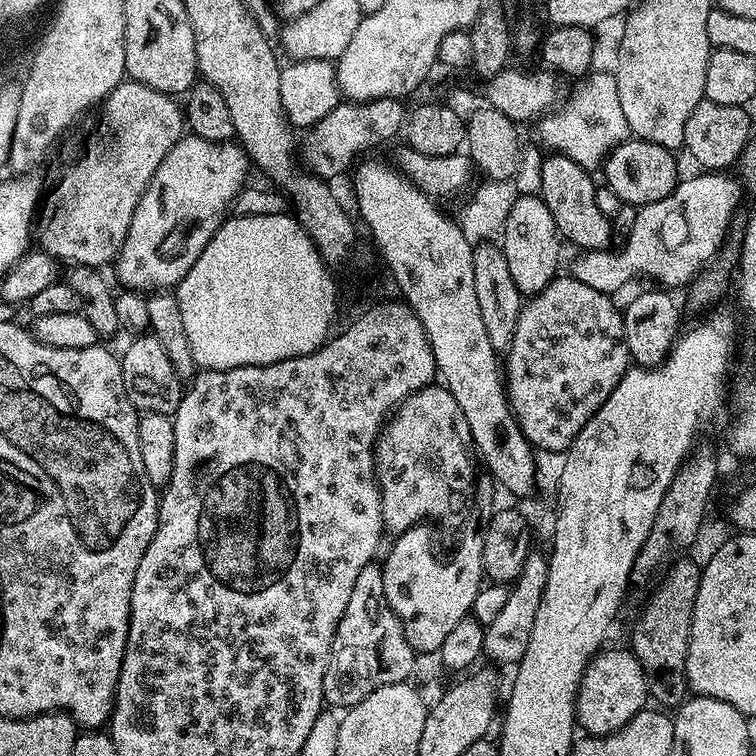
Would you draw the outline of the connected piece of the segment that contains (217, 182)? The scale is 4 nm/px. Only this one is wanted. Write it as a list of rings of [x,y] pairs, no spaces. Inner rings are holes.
[[[191,134],[182,136],[154,172],[142,198],[139,199],[138,206],[135,207],[126,242],[123,243],[114,262],[114,269],[116,268],[118,278],[123,283],[121,285],[139,292],[177,287],[201,256],[210,238],[224,223],[231,203],[247,183],[248,168],[250,169],[249,158],[237,143],[209,142]]]

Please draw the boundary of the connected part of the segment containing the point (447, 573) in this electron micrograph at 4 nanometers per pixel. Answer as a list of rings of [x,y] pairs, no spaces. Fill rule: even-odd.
[[[483,479],[475,481],[474,507],[463,521],[464,529],[460,532],[456,549],[445,560],[436,553],[436,536],[424,522],[399,533],[393,539],[396,541],[393,542],[388,557],[382,560],[384,601],[400,619],[404,626],[406,642],[410,642],[410,646],[418,654],[439,653],[442,642],[446,642],[446,637],[450,635],[450,630],[454,630],[454,626],[458,626],[458,622],[462,622],[462,618],[471,613],[474,598],[478,598],[485,583],[482,542],[484,531],[494,511],[494,484],[491,479]]]

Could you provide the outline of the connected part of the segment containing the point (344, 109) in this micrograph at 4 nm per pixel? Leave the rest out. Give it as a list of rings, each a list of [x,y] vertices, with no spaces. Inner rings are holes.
[[[383,96],[377,100],[342,102],[330,110],[330,114],[326,114],[326,118],[322,118],[307,133],[309,136],[305,140],[303,137],[302,160],[307,171],[321,178],[340,176],[348,167],[348,171],[353,167],[357,157],[364,154],[359,152],[376,148],[395,136],[399,137],[406,119],[406,108],[400,104],[403,103],[395,96]]]

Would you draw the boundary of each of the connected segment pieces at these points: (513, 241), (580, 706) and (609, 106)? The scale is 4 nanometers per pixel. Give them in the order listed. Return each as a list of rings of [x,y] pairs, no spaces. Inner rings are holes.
[[[518,195],[510,206],[502,231],[502,251],[514,286],[525,297],[536,295],[543,290],[551,280],[556,279],[558,269],[556,263],[560,260],[560,244],[562,237],[554,226],[554,218],[550,218],[550,210],[546,210],[546,202],[539,195]]]
[[[601,650],[593,656],[576,691],[576,722],[587,735],[609,736],[617,732],[634,714],[644,711],[650,700],[650,685],[638,658],[631,651]]]
[[[611,71],[595,72],[585,75],[577,83],[581,84],[569,94],[568,101],[566,96],[559,107],[539,117],[535,125],[535,139],[549,153],[560,152],[566,158],[574,158],[578,166],[589,170],[595,169],[595,164],[597,167],[612,149],[624,143],[630,136],[626,117],[623,116],[622,106],[618,103],[615,75]]]

